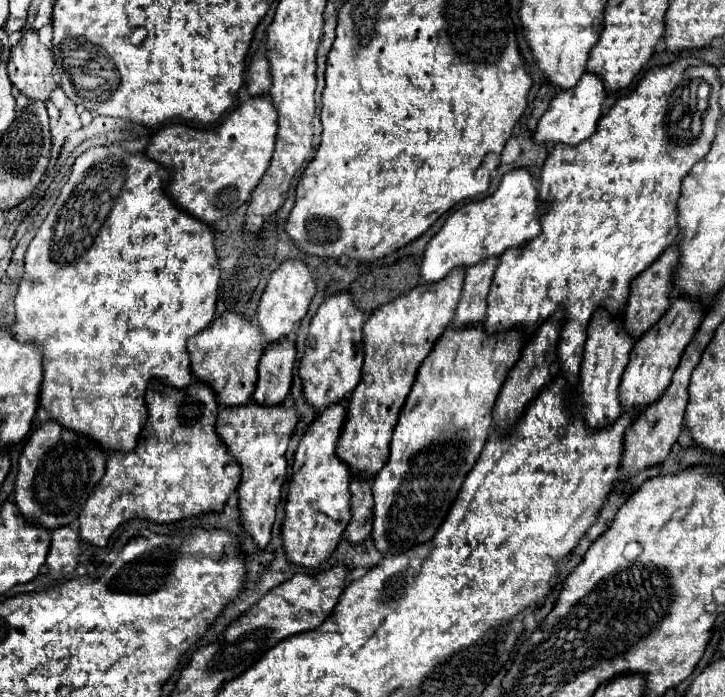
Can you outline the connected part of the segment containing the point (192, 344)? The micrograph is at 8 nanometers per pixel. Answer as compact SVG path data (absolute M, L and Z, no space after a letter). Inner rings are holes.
M226 312L218 316L216 320L212 320L210 326L206 326L202 332L198 332L188 340L192 372L196 374L198 380L212 384L220 404L226 406L246 404L252 398L258 380L258 362L262 352L264 342L260 326L244 318L242 314L236 316L236 312Z

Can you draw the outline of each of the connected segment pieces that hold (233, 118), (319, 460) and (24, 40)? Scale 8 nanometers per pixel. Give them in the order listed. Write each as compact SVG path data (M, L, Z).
M250 96L244 104L240 104L232 114L226 116L224 122L220 122L216 128L206 130L196 128L196 126L186 126L186 124L168 124L164 126L148 144L146 156L162 164L164 168L172 170L168 194L170 198L188 214L196 216L198 220L212 224L234 210L238 210L252 194L256 184L260 182L262 174L266 172L270 158L274 154L274 142L276 142L276 132L278 132L278 114L272 104L270 96Z
M336 402L308 426L304 438L294 456L292 480L288 486L288 502L286 516L282 524L282 538L288 560L294 564L316 568L338 544L340 534L348 526L350 520L350 466L338 458L336 446L340 438L340 430L346 422L346 408Z
M34 30L24 32L20 42L12 46L8 76L18 92L30 100L48 102L52 90L58 86L52 54L42 42L38 42Z

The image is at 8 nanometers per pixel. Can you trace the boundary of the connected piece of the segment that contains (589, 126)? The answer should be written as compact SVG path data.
M584 72L584 76L580 78L580 82L576 84L576 88L572 90L564 90L558 92L552 102L550 108L546 110L546 114L540 118L538 128L534 132L536 142L564 142L564 144L580 144L582 140L586 140L588 136L594 134L596 130L596 122L602 116L602 104L606 100L606 88L600 76L592 74L592 72Z

